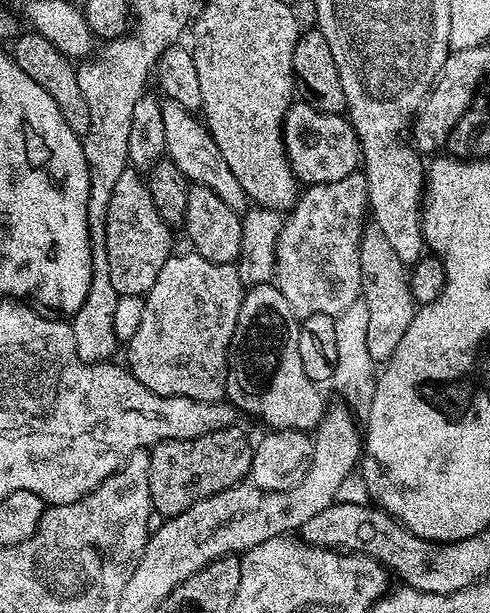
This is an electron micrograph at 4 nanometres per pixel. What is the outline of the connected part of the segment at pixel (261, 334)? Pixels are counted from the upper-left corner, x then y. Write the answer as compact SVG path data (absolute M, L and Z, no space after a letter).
M275 283L253 284L245 291L242 306L238 310L238 322L228 347L228 377L224 394L229 404L241 413L257 416L269 429L285 432L311 433L320 423L326 411L321 389L302 370L302 357L298 355L298 334L296 315L290 310L286 298L282 298Z

